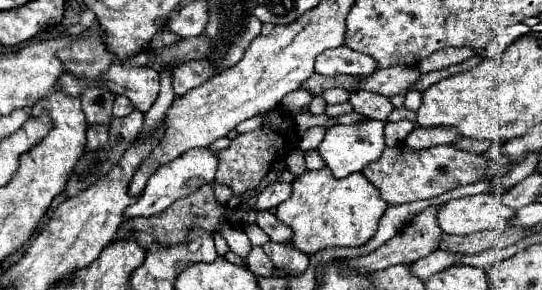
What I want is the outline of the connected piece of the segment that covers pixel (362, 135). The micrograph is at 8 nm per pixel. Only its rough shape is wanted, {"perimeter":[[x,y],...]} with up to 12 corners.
{"perimeter":[[385,121],[333,125],[317,147],[335,177],[385,149]]}

